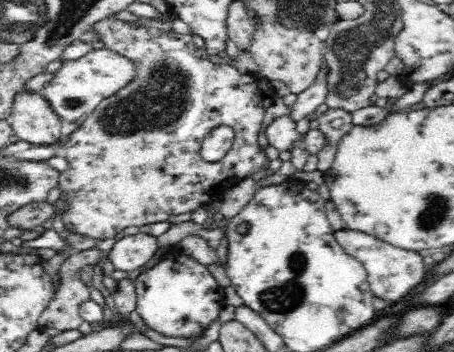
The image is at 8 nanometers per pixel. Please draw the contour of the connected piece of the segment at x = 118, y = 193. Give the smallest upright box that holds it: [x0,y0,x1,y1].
[57,16,275,240]

